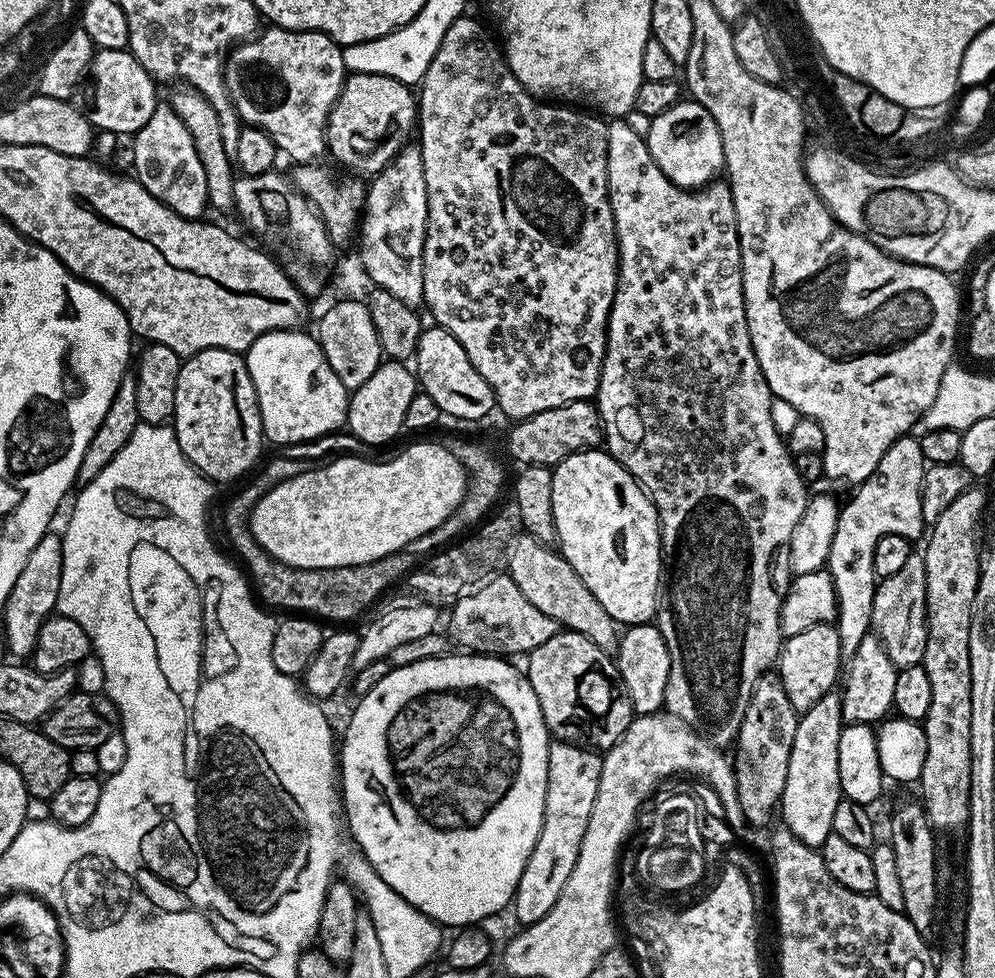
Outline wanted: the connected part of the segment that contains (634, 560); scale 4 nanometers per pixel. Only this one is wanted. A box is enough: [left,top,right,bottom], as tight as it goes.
[552,450,660,626]

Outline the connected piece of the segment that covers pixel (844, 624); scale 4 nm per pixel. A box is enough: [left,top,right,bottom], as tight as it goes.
[826,434,926,658]

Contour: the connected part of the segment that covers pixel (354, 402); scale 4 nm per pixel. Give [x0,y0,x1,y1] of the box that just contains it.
[347,359,418,444]

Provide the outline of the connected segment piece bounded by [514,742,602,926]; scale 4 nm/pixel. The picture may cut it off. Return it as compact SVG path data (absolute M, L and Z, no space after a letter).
M549 743L548 781L542 830L538 842L534 842L534 850L526 862L526 870L522 870L522 878L518 878L514 897L514 909L516 908L516 916L521 920L521 925L527 926L538 922L548 913L550 906L558 902L558 894L562 894L562 886L566 886L566 878L570 878L574 862L578 862L578 850L582 850L582 834L586 834L586 826L590 822L590 810L594 810L594 798L598 798L598 778L601 774L602 756L599 751L579 748L576 744Z

